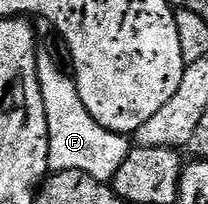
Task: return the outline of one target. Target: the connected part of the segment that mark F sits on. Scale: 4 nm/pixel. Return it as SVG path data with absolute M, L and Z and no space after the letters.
M43 50L37 54L37 77L47 114L50 169L53 172L79 170L96 180L112 181L119 166L123 166L127 158L131 147L130 137L99 126L99 122L91 118L87 106L83 106L79 98L76 79L68 72L61 72L59 66L55 66L55 62L51 62L51 58Z

